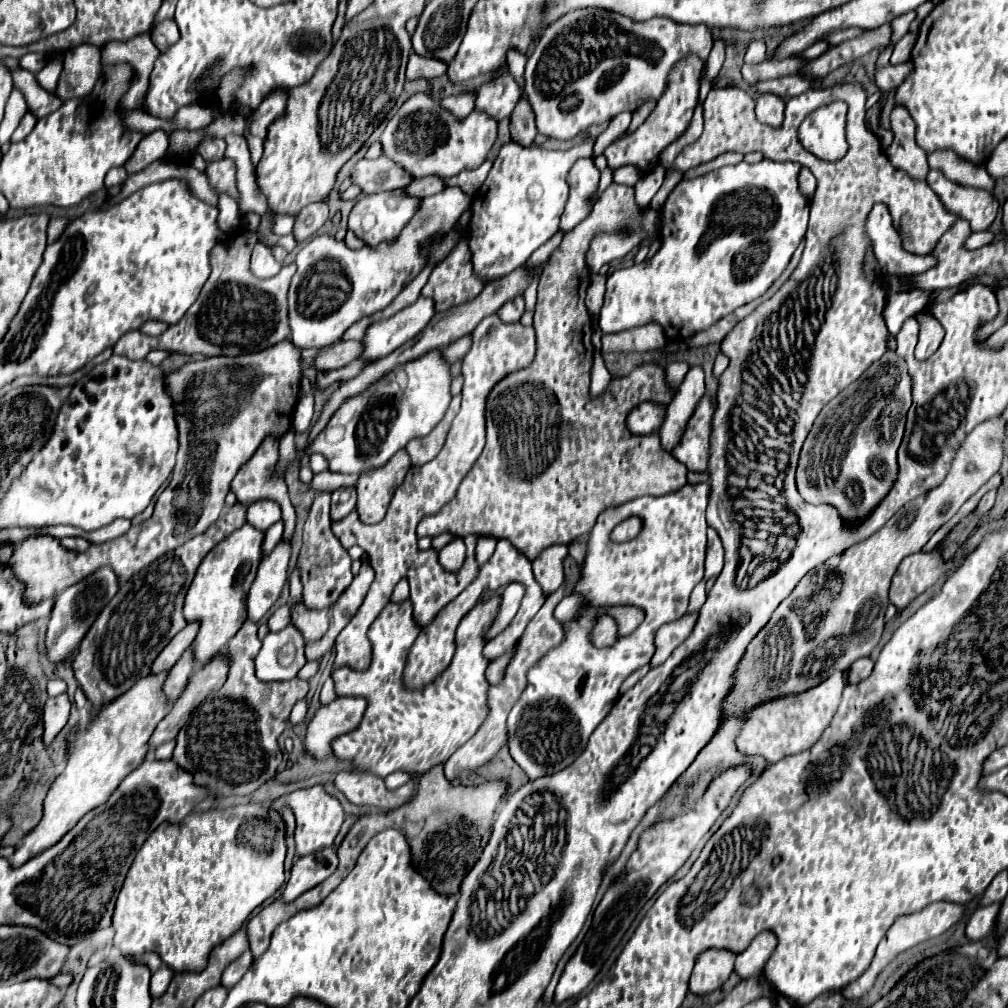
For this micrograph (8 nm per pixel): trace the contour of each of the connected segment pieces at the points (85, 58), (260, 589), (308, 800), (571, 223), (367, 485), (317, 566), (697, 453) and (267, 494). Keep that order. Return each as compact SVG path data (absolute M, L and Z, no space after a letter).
M80 45L64 57L64 69L58 81L56 95L62 101L80 99L92 93L100 77L100 47Z
M280 541L276 549L268 557L262 559L258 567L258 575L246 599L248 619L252 619L254 623L258 623L260 617L278 599L282 585L288 577L288 561L290 561L290 543L284 543L284 541Z
M314 785L308 789L298 789L294 793L282 795L278 797L274 803L270 803L270 807L276 807L276 803L282 805L282 809L292 809L292 813L296 815L296 833L294 833L294 843L296 843L296 853L300 857L310 855L314 851L320 851L324 847L332 847L334 839L342 827L344 821L344 809L340 805L340 801L332 795L328 795L322 785Z
M578 159L568 173L570 197L560 221L562 231L570 231L576 227L584 217L592 213L594 195L598 191L600 171L592 159Z
M406 449L398 451L384 467L376 467L372 471L364 471L360 475L356 491L358 491L358 513L364 523L378 523L388 509L388 503L396 491L396 487L404 481L404 475L410 469L410 459Z
M318 493L314 497L314 503L310 507L310 515L304 523L304 535L302 535L302 549L298 555L298 567L302 575L304 585L304 601L308 607L324 609L330 603L338 599L338 595L352 583L352 571L350 571L352 559L348 557L348 551L340 545L340 541L330 531L330 493Z
M702 397L692 419L688 421L686 433L672 455L684 463L690 471L706 471L708 449L710 449L710 425L712 425L714 405L708 397Z
M264 439L264 443L260 445L260 449L254 453L254 457L238 471L238 475L234 477L232 481L232 493L236 493L240 505L248 507L250 503L254 503L256 499L274 499L280 503L282 507L282 513L284 513L284 541L290 541L292 535L294 535L294 527L296 527L296 511L294 511L294 505L290 503L288 499L288 491L286 491L286 485L284 485L284 479L282 477L274 477L272 475L272 469L276 465L276 459L278 459L278 439Z

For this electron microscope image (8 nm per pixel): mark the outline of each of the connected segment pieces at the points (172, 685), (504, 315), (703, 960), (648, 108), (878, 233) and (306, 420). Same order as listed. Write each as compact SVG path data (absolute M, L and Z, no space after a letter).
M192 649L184 651L184 655L176 661L176 665L168 671L168 679L164 681L164 687L162 687L162 693L168 701L174 701L182 689L186 687L186 679L192 671L192 665L194 665L194 659L192 659Z
M518 295L516 299L512 299L512 301L508 301L504 307L500 307L498 317L500 317L504 323L516 323L516 321L520 321L522 313L524 313L524 297Z
M708 949L696 957L692 977L690 977L690 991L696 995L710 993L718 989L734 969L736 953L728 949Z
M648 101L648 103L644 103L640 109L636 109L636 111L634 111L634 117L632 117L632 123L630 123L630 127L628 127L625 134L632 133L632 131L634 131L634 129L636 129L636 127L638 127L650 113L652 113L654 105L656 105L654 101Z
M876 203L866 219L866 233L874 243L876 259L882 273L920 273L934 265L934 257L916 255L902 247L900 235L892 225L892 217L884 203Z
M306 393L298 407L296 407L296 413L294 413L294 431L296 433L306 433L310 431L310 425L312 425L312 415L314 415L314 395L312 393Z

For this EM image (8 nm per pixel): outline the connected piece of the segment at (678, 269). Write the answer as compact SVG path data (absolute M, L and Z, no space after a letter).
M762 159L756 165L748 165L748 163L742 161L738 165L720 167L716 171L704 173L700 177L680 181L674 187L674 191L670 193L670 197L666 199L664 207L660 209L658 237L660 237L662 245L656 251L656 255L646 259L640 265L632 265L632 267L626 267L626 269L616 269L608 277L608 281L606 281L606 299L604 299L604 305L602 305L602 311L600 311L600 329L602 329L602 333L620 333L620 331L626 331L626 329L632 329L632 327L642 327L642 325L648 325L648 323L656 323L666 331L666 337L670 341L678 341L682 337L692 337L692 335L704 331L708 325L720 321L722 317L732 313L736 307L740 307L744 303L750 303L752 299L764 295L766 289L782 275L782 271L786 269L786 265L792 259L792 253L796 251L798 243L802 241L802 237L806 233L810 201L798 189L798 171L800 171L800 163L778 163L778 161L772 161L772 159Z

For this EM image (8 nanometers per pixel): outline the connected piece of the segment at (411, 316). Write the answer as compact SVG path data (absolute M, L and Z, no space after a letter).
M420 297L414 305L398 311L394 317L372 323L366 331L366 337L362 339L362 359L376 361L390 355L394 349L412 339L420 329L424 329L434 315L436 305L432 303L432 299Z

